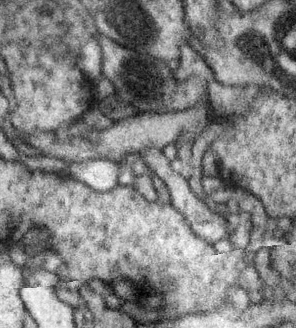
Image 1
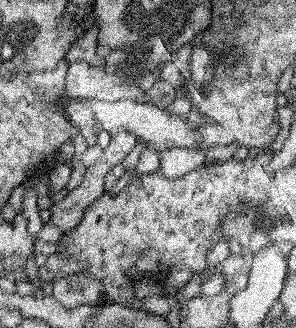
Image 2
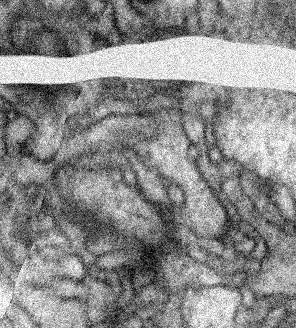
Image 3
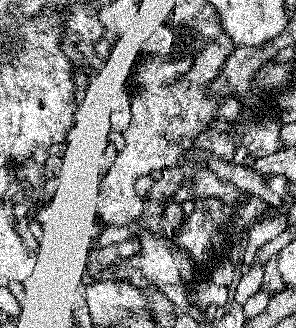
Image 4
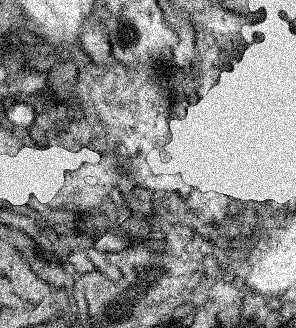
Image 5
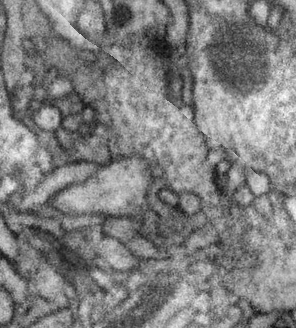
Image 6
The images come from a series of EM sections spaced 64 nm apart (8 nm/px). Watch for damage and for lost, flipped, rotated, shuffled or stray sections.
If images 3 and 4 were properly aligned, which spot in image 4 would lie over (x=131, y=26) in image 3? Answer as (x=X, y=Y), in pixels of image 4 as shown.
(x=191, y=85)

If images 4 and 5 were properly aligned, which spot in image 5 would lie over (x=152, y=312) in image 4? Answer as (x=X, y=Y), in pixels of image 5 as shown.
(x=194, y=303)

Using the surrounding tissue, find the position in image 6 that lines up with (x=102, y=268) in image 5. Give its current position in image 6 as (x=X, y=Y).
(x=108, y=288)

